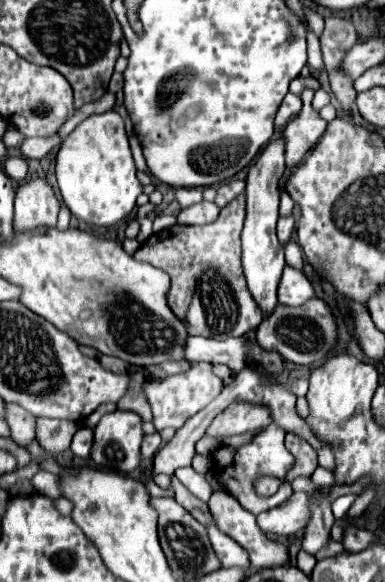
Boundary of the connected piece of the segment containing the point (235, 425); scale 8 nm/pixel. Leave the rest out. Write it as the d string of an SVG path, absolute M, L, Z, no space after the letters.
M238 401L232 403L228 409L224 409L208 427L208 435L212 437L230 437L230 435L242 435L248 431L260 431L266 429L272 423L272 413L262 403L248 403Z

